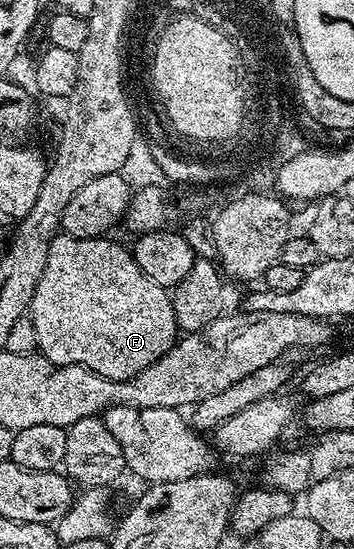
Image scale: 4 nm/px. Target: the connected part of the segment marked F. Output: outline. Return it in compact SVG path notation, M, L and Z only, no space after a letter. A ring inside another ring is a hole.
M65 233L58 234L48 249L48 261L44 265L44 271L40 273L40 281L34 290L34 296L30 302L28 314L30 320L36 325L38 351L48 361L52 361L61 367L64 365L80 365L81 367L86 367L89 371L95 371L109 379L130 379L144 369L148 369L148 365L152 365L161 355L170 351L180 335L178 318L172 309L171 292L167 288L156 285L156 281L144 277L144 273L140 273L140 265L136 265L133 254L127 248L125 251L120 244L113 243L110 237L81 239L80 237L72 237Z

